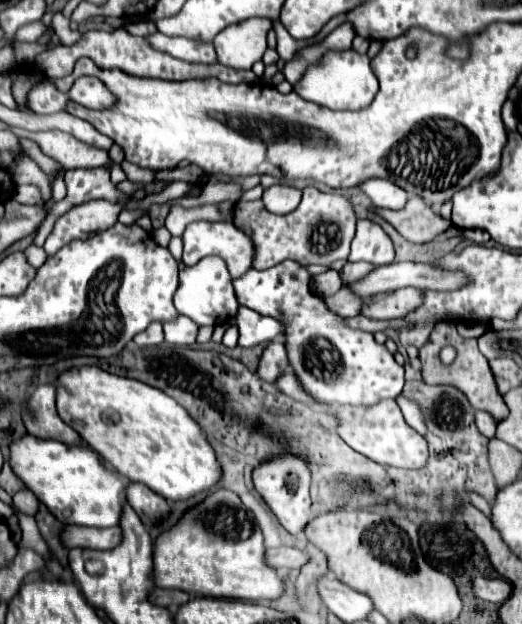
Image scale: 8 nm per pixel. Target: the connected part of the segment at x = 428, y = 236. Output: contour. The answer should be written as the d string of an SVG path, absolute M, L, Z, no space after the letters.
M413 196L403 210L377 212L411 242L431 242L451 226L451 220L445 220L439 214L435 214L431 206L425 204L419 196Z

